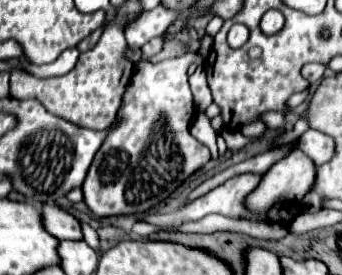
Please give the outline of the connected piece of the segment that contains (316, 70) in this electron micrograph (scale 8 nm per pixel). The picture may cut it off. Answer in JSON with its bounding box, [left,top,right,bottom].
[301,63,325,83]

